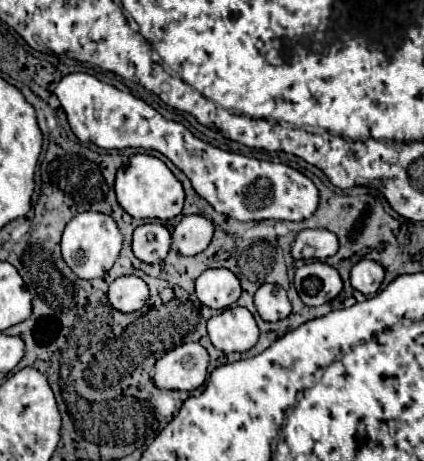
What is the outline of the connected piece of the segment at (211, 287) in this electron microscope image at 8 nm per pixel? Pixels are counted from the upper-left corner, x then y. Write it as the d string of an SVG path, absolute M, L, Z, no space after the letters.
M206 269L196 279L196 297L210 309L226 309L238 301L240 281L228 269Z

